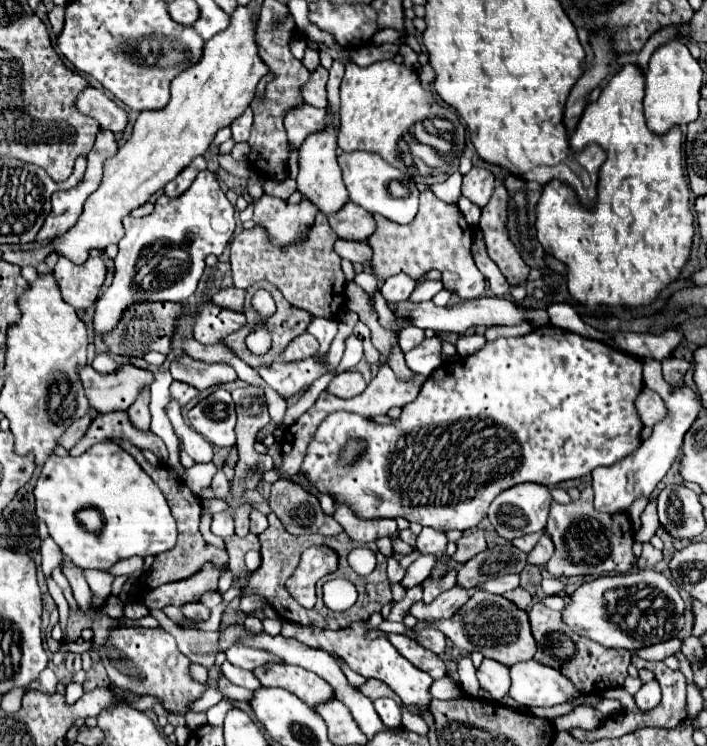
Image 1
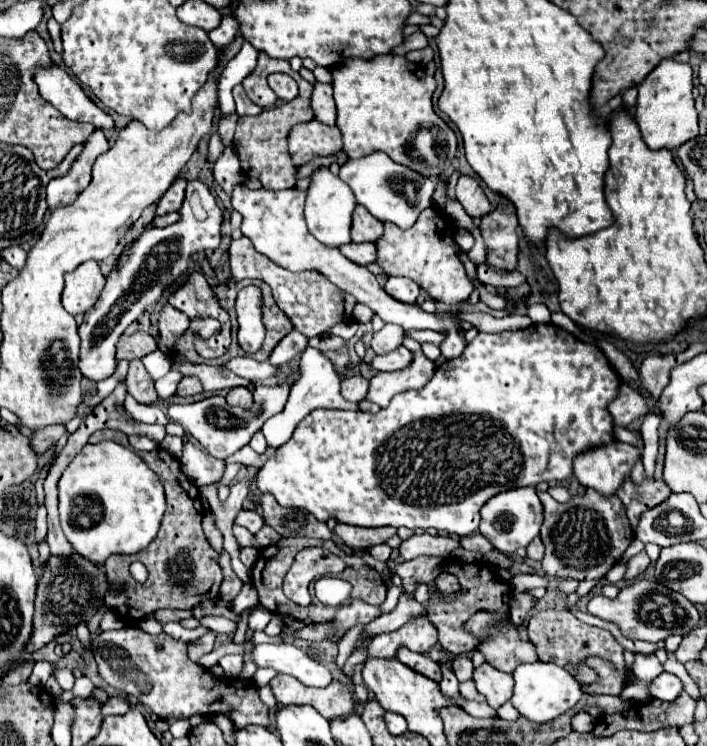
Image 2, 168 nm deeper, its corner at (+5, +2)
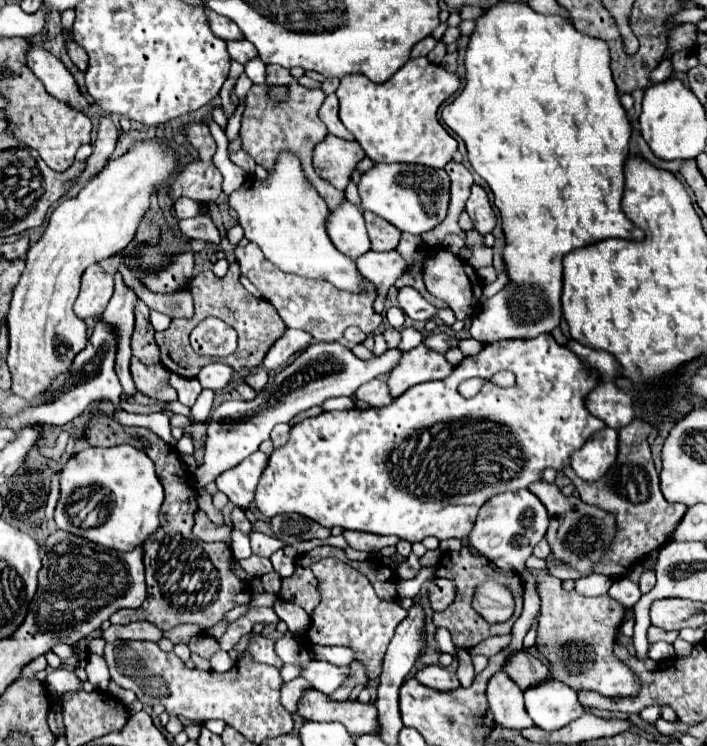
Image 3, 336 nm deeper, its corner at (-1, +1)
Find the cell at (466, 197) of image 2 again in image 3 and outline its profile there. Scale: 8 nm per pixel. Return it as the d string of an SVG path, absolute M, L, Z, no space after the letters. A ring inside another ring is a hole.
M472 186L472 194L470 194L468 202L466 202L466 212L472 218L474 230L478 234L486 236L488 232L494 230L496 216L494 216L494 210L490 206L490 200L488 200L488 194L486 194L484 188Z

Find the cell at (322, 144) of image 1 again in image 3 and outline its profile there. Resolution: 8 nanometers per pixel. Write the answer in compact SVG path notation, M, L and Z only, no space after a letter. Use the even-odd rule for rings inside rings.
M344 200L334 212L330 212L328 236L334 246L352 260L360 258L360 254L366 254L370 250L370 238L366 234L364 216L348 200Z

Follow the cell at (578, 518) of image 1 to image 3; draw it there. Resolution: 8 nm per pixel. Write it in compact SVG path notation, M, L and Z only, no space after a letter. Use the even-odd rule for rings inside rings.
M546 480L534 482L532 486L528 486L528 490L540 498L540 502L546 506L546 510L550 514L550 526L546 532L546 540L548 540L554 556L560 562L570 564L578 572L590 574L592 566L602 558L604 550L608 548L608 544L612 542L612 538L616 534L614 516L596 506L584 504L576 496L564 496L556 484L548 484Z

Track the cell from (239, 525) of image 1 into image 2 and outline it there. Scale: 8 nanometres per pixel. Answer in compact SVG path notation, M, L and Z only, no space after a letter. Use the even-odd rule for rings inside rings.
M234 525L234 537L238 539L240 547L254 547L254 535L248 529L242 529L242 527Z

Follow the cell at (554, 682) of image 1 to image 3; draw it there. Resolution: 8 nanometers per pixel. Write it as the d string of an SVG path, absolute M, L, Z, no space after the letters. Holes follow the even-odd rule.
M552 678L534 688L528 688L524 692L524 700L526 712L542 730L558 730L586 712L578 702L576 692Z

